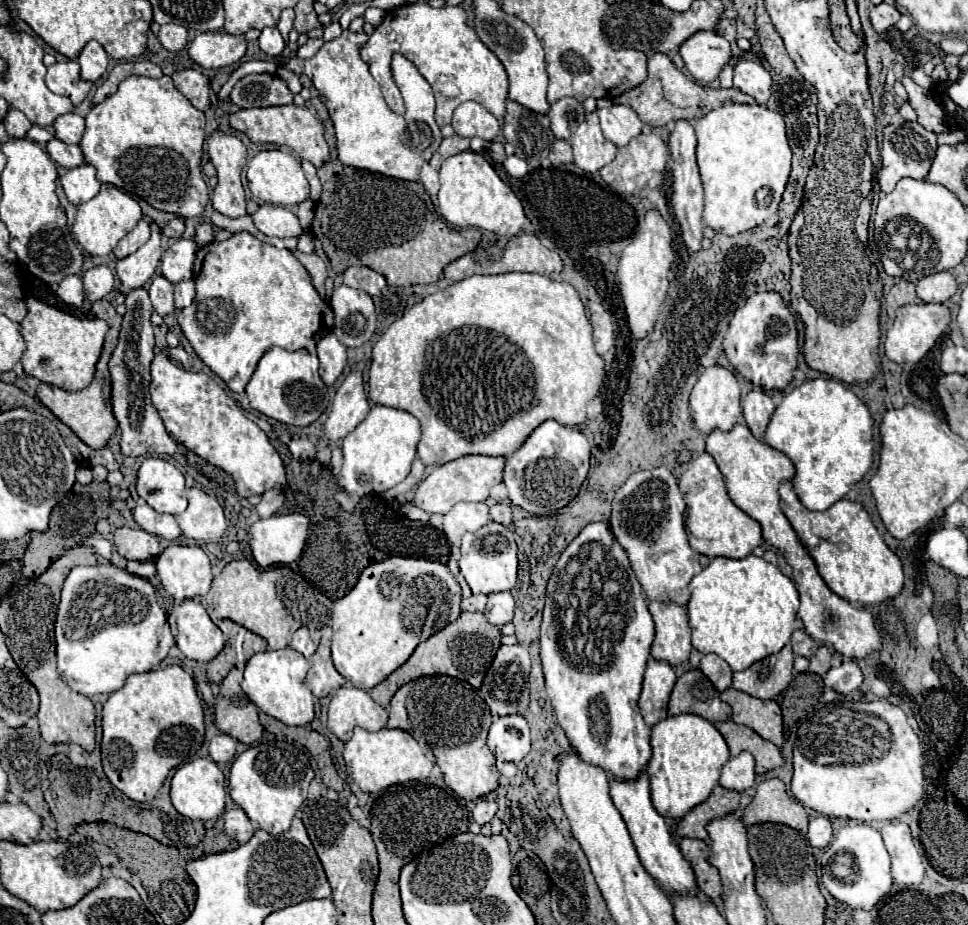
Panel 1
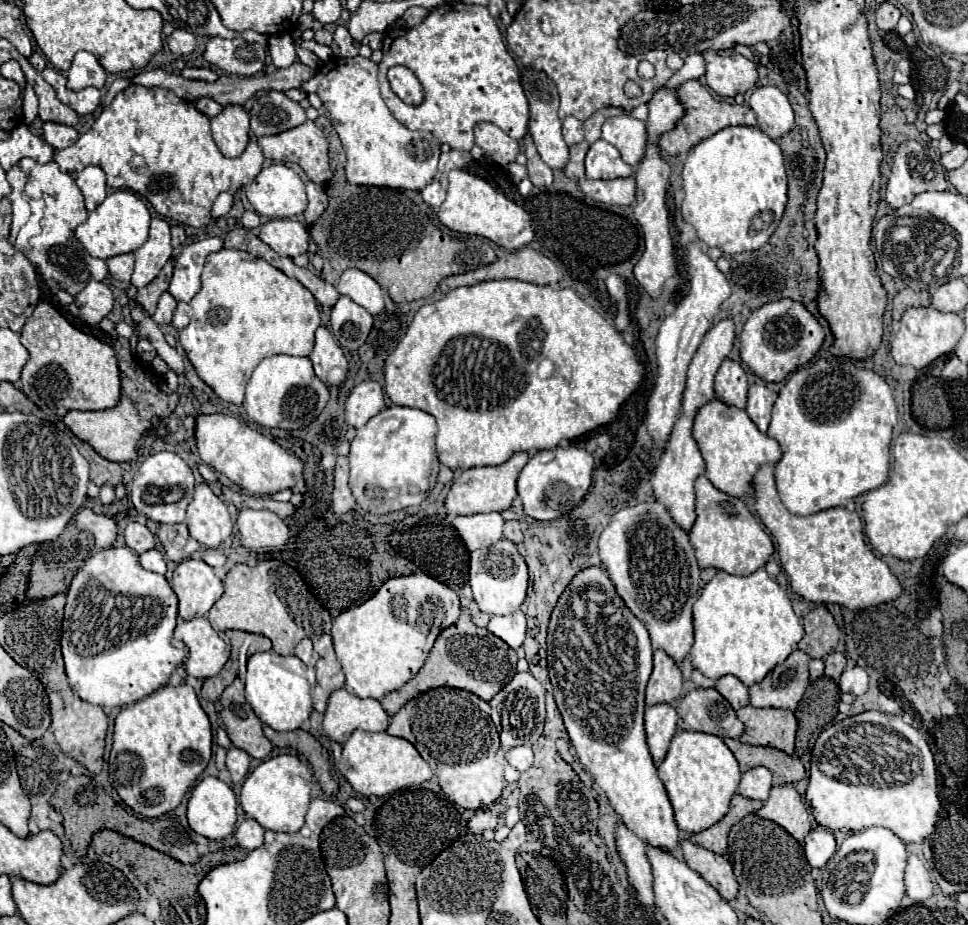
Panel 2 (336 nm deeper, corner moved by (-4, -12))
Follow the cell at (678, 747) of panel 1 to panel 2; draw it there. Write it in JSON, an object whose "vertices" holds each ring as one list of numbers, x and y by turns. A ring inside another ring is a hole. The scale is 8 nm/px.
{"vertices":[[678,730,664,762,658,766,658,776,674,806,678,828,684,832,702,832,724,818,730,800,738,790,742,772,722,738,704,732]]}

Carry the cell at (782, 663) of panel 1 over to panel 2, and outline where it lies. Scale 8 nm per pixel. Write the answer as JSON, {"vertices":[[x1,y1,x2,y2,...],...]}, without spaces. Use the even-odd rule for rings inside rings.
{"vertices":[[794,650,782,664,778,664,768,676,750,686,750,704,756,708,788,708,796,710,800,704,808,680,810,656,802,650]]}

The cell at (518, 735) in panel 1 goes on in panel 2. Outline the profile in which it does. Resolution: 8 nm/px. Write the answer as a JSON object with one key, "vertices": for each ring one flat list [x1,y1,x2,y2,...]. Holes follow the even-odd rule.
{"vertices":[[530,744,516,746,516,748,508,750,508,762,512,766,516,766,520,772,528,770,532,766,532,748,530,748]]}

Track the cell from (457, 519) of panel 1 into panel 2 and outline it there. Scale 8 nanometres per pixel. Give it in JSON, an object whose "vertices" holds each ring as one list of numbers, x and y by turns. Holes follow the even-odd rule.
{"vertices":[[488,512,488,514,456,516,452,524,462,536,468,550,478,550,484,546,492,546,502,538,504,518,500,512]]}

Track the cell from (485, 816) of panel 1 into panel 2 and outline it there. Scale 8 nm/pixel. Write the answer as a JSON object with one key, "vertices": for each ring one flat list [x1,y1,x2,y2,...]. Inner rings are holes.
{"vertices":[[476,810,474,816,468,820,468,828,474,834,482,834,488,828,496,828,498,826,498,816,490,810]]}

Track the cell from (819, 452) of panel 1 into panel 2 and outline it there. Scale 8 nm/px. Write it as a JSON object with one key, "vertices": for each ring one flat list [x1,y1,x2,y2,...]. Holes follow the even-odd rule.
{"vertices":[[840,356,836,360,820,358,814,364,800,366,796,372,792,372,788,376,786,384,778,392,778,398,772,408,772,422,768,426,768,436,772,436,782,448,782,458,774,464,774,478,776,478,776,488,778,488,778,494,780,494,780,500,784,502,784,506,796,516,810,516,810,514,816,514,826,508,846,506,846,502,850,498,856,498,868,490,882,486,888,480,888,472,890,472,890,440,892,440,892,430,894,430,896,420,898,420,898,410,896,410,896,402,894,402,892,388,888,386,888,382,880,374,858,366,852,358,844,358,844,356]]}

